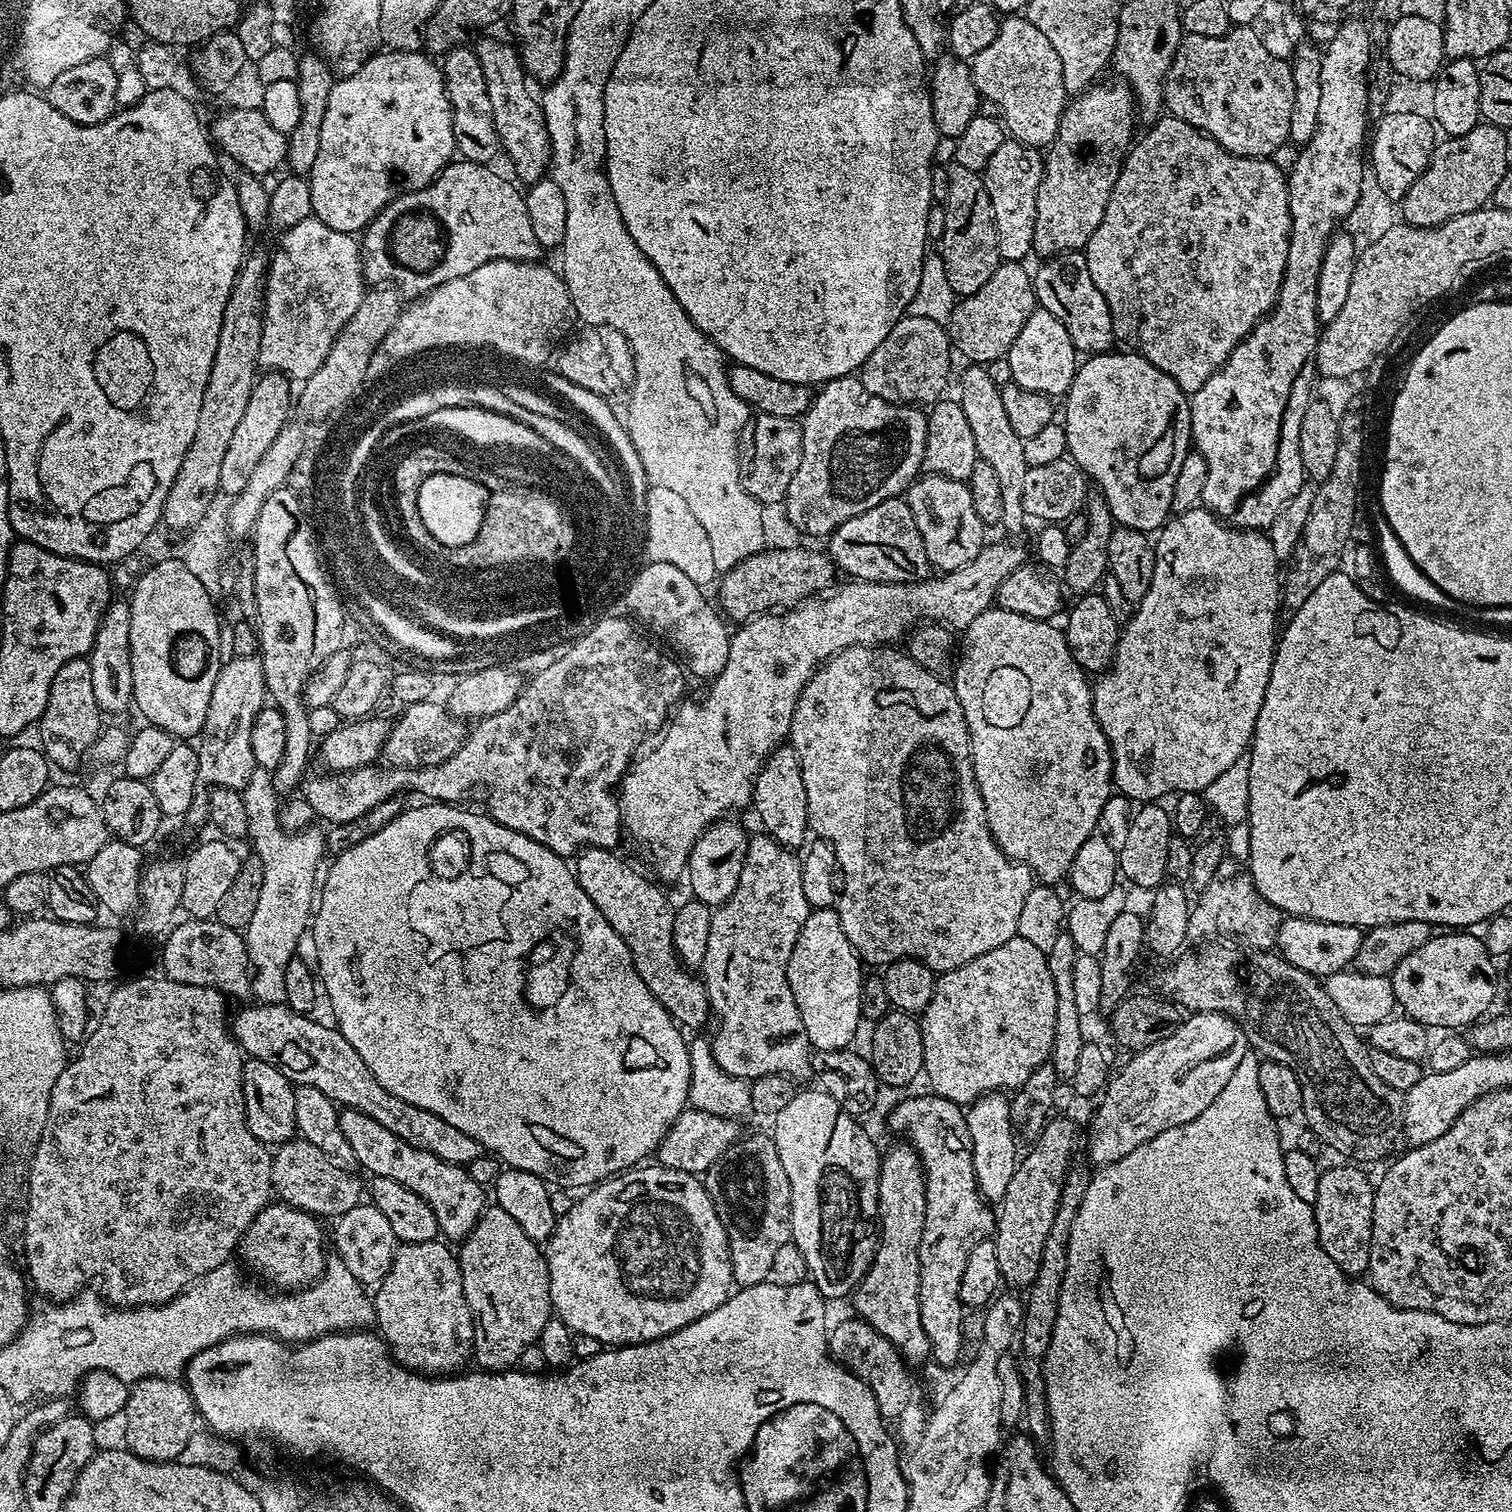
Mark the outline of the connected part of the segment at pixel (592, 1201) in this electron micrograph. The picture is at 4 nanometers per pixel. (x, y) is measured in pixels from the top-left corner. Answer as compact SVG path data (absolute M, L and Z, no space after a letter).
M637 1166L621 1172L619 1176L611 1177L607 1180L601 1180L599 1184L589 1187L583 1193L584 1196L568 1213L561 1215L556 1222L556 1228L552 1232L552 1236L546 1241L546 1255L548 1257L548 1273L550 1274L550 1298L552 1299L552 1311L560 1319L560 1321L571 1328L573 1333L581 1336L589 1336L590 1338L598 1338L601 1345L604 1346L623 1346L626 1344L644 1344L647 1340L657 1340L671 1332L682 1330L686 1326L690 1326L698 1318L702 1318L706 1314L710 1314L710 1310L718 1310L718 1306L722 1306L722 1302L726 1302L728 1297L734 1291L734 1281L732 1279L732 1259L730 1258L730 1246L728 1245L728 1235L722 1226L722 1218L718 1218L718 1210L714 1210L714 1202L710 1198L710 1194L704 1188L703 1179L699 1175L691 1172L683 1172L682 1170L670 1170L663 1166L655 1166L656 1168L644 1168L648 1166Z

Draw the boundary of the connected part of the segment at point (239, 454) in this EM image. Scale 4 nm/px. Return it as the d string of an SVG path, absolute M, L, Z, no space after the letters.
M270 371L257 375L256 385L253 386L250 394L250 402L246 402L246 410L237 428L234 429L230 450L226 450L222 470L218 474L220 492L224 496L231 498L242 494L242 490L246 490L246 482L250 482L258 462L262 462L266 450L274 446L274 438L278 438L278 434L282 434L282 430L289 427L293 407L294 384L289 377L280 372Z

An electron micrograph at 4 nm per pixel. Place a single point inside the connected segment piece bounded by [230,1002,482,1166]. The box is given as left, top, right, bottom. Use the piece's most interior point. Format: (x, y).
(305, 1052)

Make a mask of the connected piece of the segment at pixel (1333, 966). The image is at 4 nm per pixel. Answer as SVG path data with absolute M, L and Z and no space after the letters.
M1285 915L1278 930L1275 947L1279 955L1298 970L1317 978L1345 971L1355 961L1364 941L1365 929L1334 922L1311 920L1305 916Z

